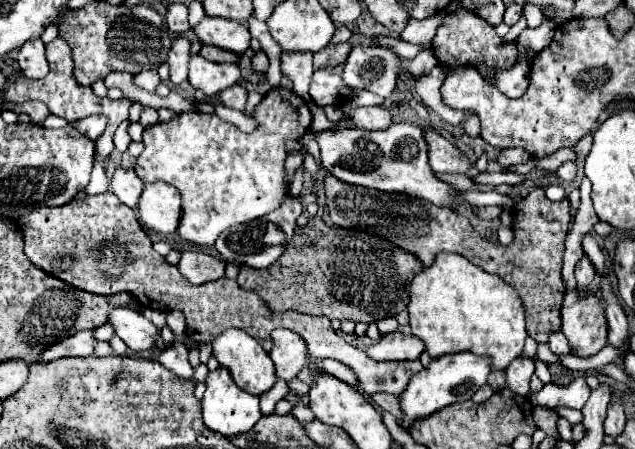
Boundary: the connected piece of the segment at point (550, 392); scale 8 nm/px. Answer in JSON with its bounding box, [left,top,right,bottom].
[532,376,590,410]

